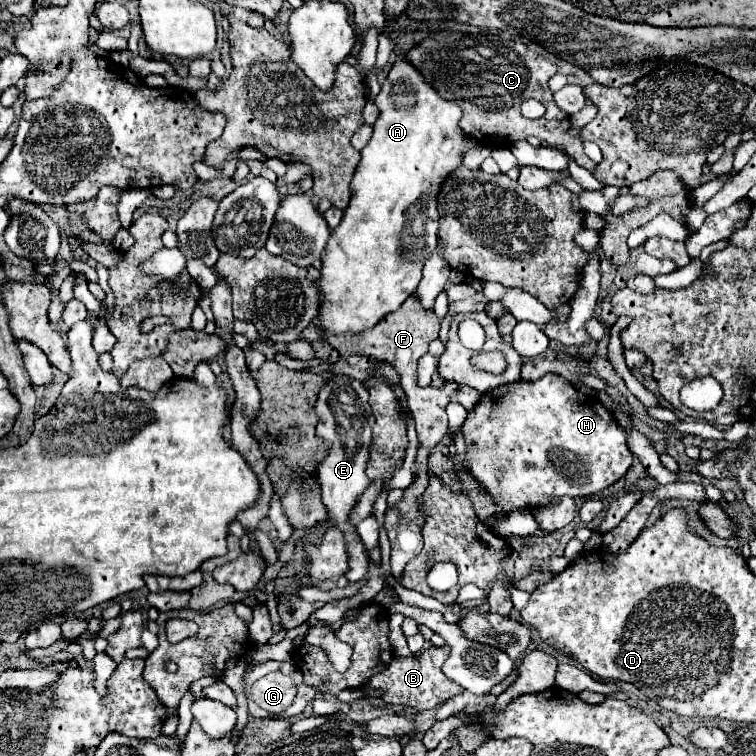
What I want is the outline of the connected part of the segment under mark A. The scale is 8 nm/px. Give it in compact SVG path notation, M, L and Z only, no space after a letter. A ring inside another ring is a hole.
M401 53L393 63L381 93L373 101L381 115L373 125L373 137L361 151L359 167L351 181L351 201L343 213L341 225L331 233L325 247L321 279L317 287L321 291L319 325L329 333L363 331L379 323L387 313L399 309L409 295L415 293L421 281L421 269L431 249L437 245L437 195L447 175L463 165L463 155L478 143L459 129L461 109L457 103L443 99L421 75L407 63L407 53Z

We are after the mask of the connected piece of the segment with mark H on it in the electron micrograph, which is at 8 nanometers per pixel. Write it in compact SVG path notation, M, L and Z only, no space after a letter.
M549 373L539 381L517 381L483 393L467 415L463 439L467 473L493 497L503 515L509 515L515 509L533 511L535 507L549 505L555 497L587 497L599 493L621 479L633 463L627 437L611 411L605 409L595 395L579 393L565 377L555 373Z

